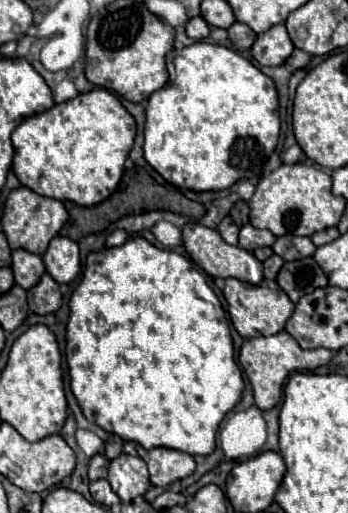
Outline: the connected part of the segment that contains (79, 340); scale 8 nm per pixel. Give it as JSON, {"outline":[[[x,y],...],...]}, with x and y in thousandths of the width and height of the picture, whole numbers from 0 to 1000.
{"outline":[[[374,462],[345,481],[310,481],[293,489],[264,489],[247,501],[247,524],[241,536],[213,563],[201,579],[201,622],[190,634],[190,708],[201,727],[201,758],[213,774],[224,778],[224,789],[253,821],[270,821],[310,844],[345,848],[356,860],[402,864],[414,875],[443,871],[483,871],[506,879],[529,879],[546,887],[598,887],[621,871],[621,836],[644,809],[667,801],[667,793],[690,782],[701,743],[695,727],[672,704],[672,673],[661,657],[661,634],[655,618],[638,602],[638,591],[615,575],[615,567],[598,559],[586,536],[552,520],[552,513],[483,485],[454,485],[437,474],[425,474],[414,462]]]}

